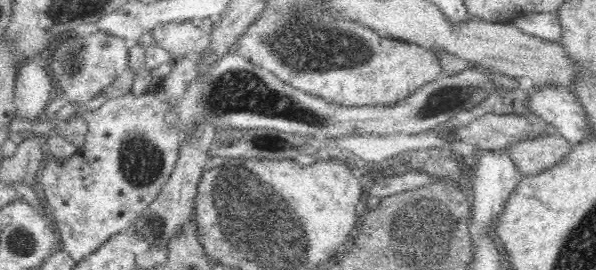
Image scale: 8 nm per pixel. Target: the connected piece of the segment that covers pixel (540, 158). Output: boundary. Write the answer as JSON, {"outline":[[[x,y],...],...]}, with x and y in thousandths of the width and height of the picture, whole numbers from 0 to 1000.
{"outline":[[[924,493],[867,522],[851,552],[867,630],[884,652],[926,626],[946,596],[958,570],[960,537],[943,500]]]}

